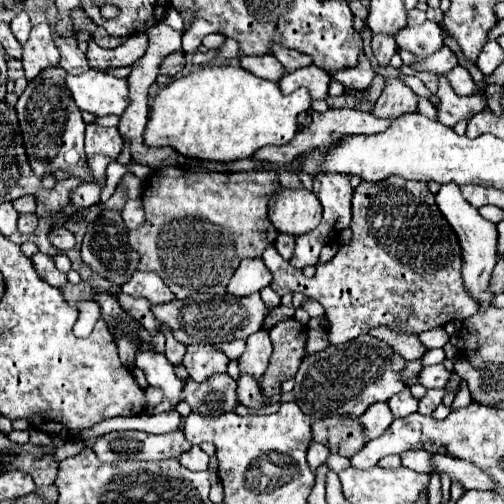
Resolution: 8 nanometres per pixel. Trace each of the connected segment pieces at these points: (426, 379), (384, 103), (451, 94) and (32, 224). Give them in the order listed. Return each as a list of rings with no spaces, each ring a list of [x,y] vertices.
[[[442,364],[424,366],[418,376],[418,382],[426,388],[444,388],[448,384],[448,380],[450,380],[450,372]]]
[[[384,76],[384,82],[386,86],[372,110],[374,116],[388,118],[388,116],[400,116],[406,112],[416,112],[418,96],[412,92],[412,88],[408,88],[400,78],[394,78],[394,76]]]
[[[438,74],[438,92],[436,92],[440,106],[438,106],[438,122],[452,128],[460,120],[470,120],[474,114],[486,108],[484,96],[458,96],[446,74]]]
[[[20,214],[20,218],[18,218],[18,230],[20,230],[22,234],[34,232],[34,230],[36,230],[36,224],[38,224],[36,214]]]

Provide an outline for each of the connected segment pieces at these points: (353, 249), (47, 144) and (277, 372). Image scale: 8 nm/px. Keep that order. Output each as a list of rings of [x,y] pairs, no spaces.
[[[390,176],[380,182],[362,182],[354,190],[352,198],[352,240],[336,252],[336,256],[316,266],[316,274],[306,278],[298,268],[284,260],[274,246],[268,246],[262,254],[266,268],[272,272],[272,290],[280,296],[288,292],[304,292],[308,298],[318,300],[326,308],[330,320],[330,342],[342,344],[366,334],[378,324],[394,326],[400,332],[420,334],[428,328],[444,326],[452,320],[466,320],[478,310],[478,300],[464,288],[462,280],[462,254],[460,242],[452,226],[446,222],[434,202],[434,194],[426,188],[426,182],[404,180]]]
[[[56,66],[48,68],[48,72],[42,72],[36,76],[36,80],[28,82],[24,94],[18,98],[16,112],[24,136],[24,144],[28,148],[28,162],[32,164],[32,170],[38,176],[54,174],[56,180],[68,178],[68,176],[80,176],[82,180],[90,182],[92,174],[88,166],[82,166],[84,156],[84,130],[86,124],[82,120],[80,108],[76,108],[72,94],[68,88],[64,88],[64,76],[66,72]]]
[[[288,318],[270,328],[274,352],[264,376],[260,378],[260,388],[268,397],[281,393],[282,382],[286,378],[292,378],[302,362],[308,328],[294,320],[296,318]]]

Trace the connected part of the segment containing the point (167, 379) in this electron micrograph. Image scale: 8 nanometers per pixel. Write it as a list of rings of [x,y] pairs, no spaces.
[[[140,352],[140,356],[136,356],[136,368],[144,370],[148,384],[162,390],[162,398],[172,402],[170,410],[176,410],[182,402],[184,382],[176,376],[174,366],[166,360],[166,356],[160,356],[158,352]]]

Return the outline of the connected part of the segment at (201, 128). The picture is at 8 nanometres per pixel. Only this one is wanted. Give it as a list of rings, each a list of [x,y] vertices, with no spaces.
[[[206,66],[198,72],[176,78],[172,84],[160,90],[152,104],[144,140],[148,146],[172,146],[180,154],[200,160],[228,162],[238,158],[250,158],[252,152],[262,146],[288,144],[298,130],[298,114],[306,112],[310,108],[310,102],[312,98],[306,88],[298,88],[290,96],[284,96],[276,82],[258,78],[242,66]]]

